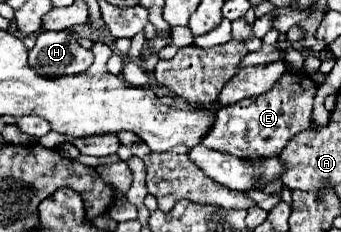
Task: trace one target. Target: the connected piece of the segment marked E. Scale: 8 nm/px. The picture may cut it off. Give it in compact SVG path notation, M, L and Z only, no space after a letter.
M284 72L282 78L272 86L272 90L256 98L246 98L232 106L218 108L214 126L210 126L210 132L202 138L202 144L212 150L226 152L238 158L256 160L264 156L278 156L292 136L314 128L312 120L314 96L316 96L316 84L312 78L302 74L302 86L300 86L298 72Z

